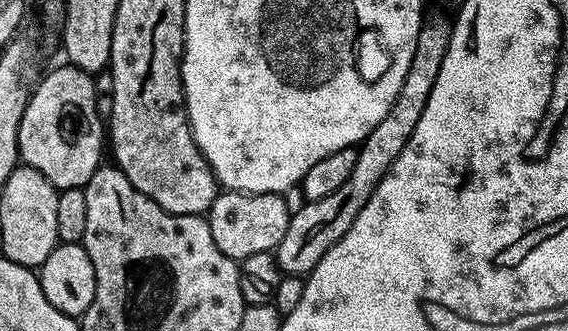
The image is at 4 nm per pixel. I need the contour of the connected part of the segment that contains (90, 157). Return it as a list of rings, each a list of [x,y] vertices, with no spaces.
[[[70,64],[62,65],[48,74],[46,71],[40,77],[31,92],[19,125],[19,157],[22,165],[31,166],[41,172],[41,176],[45,176],[45,180],[49,180],[49,184],[53,184],[58,191],[86,186],[93,172],[99,169],[104,161],[103,150],[105,154],[105,122],[97,114],[95,79],[81,68]]]

